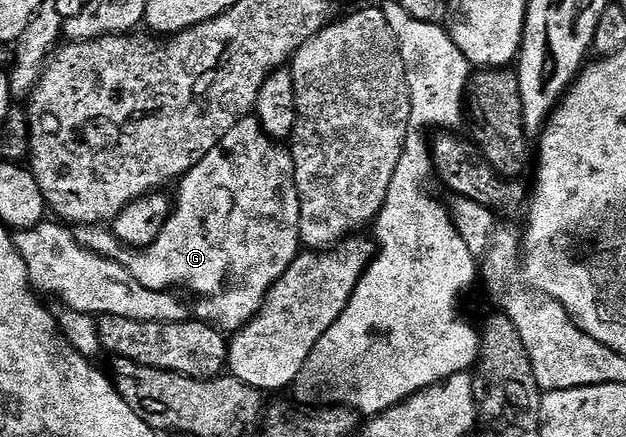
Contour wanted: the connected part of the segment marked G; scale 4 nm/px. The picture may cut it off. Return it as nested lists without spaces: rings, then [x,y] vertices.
[[[248,116],[233,124],[222,140],[178,179],[178,186],[179,195],[174,195],[171,215],[148,246],[132,248],[102,223],[78,225],[73,232],[75,238],[86,250],[121,264],[131,273],[133,280],[145,288],[191,289],[193,293],[200,294],[203,299],[196,304],[195,310],[193,306],[193,314],[198,321],[207,322],[220,332],[240,330],[258,312],[271,285],[301,253],[301,204],[291,151],[267,135],[255,116]]]

